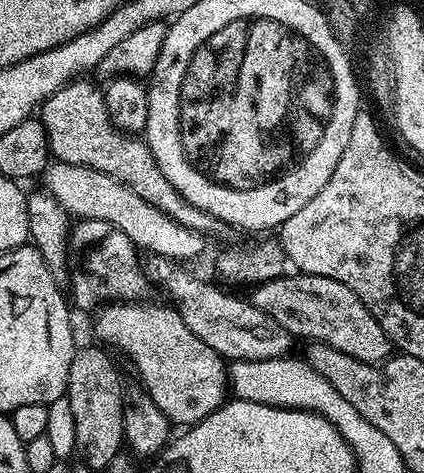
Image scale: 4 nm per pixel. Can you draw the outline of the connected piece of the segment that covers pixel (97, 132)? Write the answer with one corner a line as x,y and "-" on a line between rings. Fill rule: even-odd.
91,79
68,82
40,106
39,120
46,129
50,154
58,161
73,163
77,167
93,167
93,171
101,171
117,179
125,187
129,187
129,191
141,195
145,203
152,204
159,211
165,211
165,215
169,215
183,227
189,227
189,231
197,231
207,239
216,237
219,241
225,241
221,243
234,242
234,237
237,236
235,226
189,204
179,194
177,187
173,187
173,183
165,179
146,140
130,133
122,133
114,125
105,105
103,89
87,80

